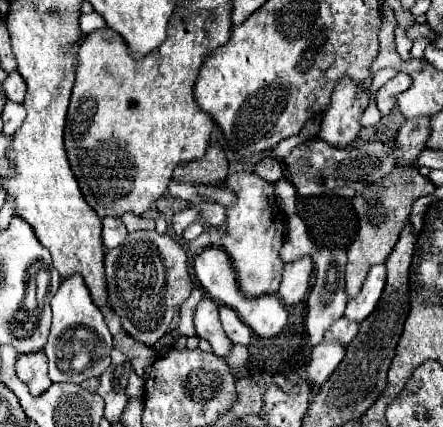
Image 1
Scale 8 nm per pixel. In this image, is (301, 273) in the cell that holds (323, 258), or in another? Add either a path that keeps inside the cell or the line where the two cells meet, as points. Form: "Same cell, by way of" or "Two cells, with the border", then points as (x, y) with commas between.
Two cells, with the border (305, 302), (305, 299), (306, 297), (308, 297), (308, 293), (310, 292), (311, 284), (313, 283), (314, 264), (312, 261), (312, 257)

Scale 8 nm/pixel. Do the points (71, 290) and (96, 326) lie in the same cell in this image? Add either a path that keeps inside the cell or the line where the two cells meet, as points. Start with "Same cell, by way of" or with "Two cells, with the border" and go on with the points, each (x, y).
Same cell, by way of (87, 308)

